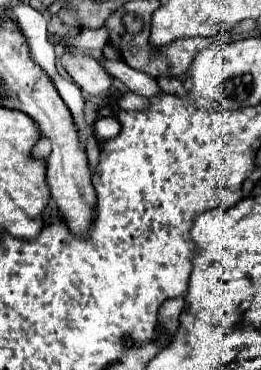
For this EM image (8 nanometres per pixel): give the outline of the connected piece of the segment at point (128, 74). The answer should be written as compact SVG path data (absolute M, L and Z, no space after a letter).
M105 61L105 69L111 77L117 77L119 81L123 81L137 95L151 99L151 97L157 97L163 93L153 77L129 67L125 61Z

